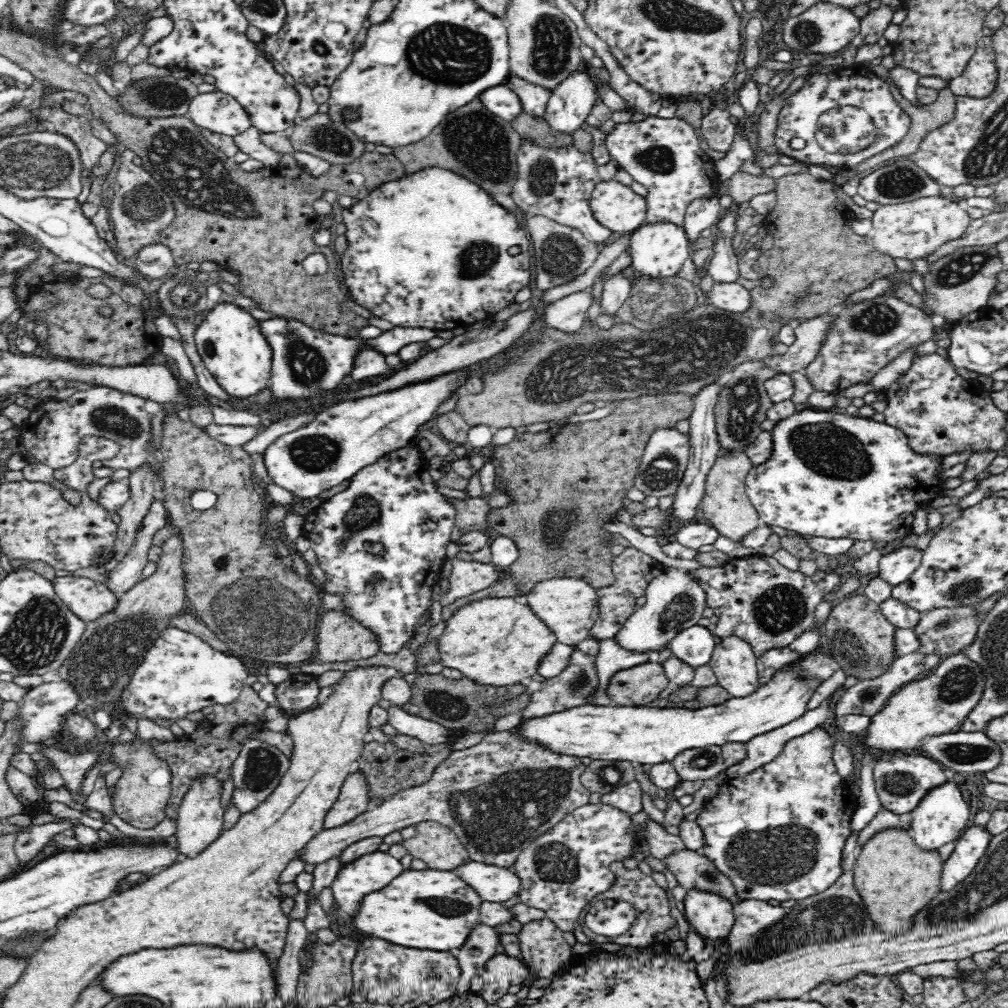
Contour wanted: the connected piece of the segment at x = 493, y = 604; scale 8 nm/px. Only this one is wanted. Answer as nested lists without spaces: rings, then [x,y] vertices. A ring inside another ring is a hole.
[[[484,597],[454,609],[438,641],[439,662],[444,667],[458,669],[468,678],[482,680],[482,684],[511,688],[527,682],[537,673],[538,662],[557,640],[549,626],[532,612],[525,601],[512,597]]]

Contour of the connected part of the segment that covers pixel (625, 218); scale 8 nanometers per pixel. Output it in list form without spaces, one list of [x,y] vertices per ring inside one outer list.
[[[614,179],[600,181],[592,192],[590,206],[595,219],[611,232],[634,232],[647,217],[645,198]]]

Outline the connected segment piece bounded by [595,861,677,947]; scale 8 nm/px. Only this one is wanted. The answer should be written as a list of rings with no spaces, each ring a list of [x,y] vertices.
[[[620,861],[609,864],[609,870],[616,876],[616,882],[612,884],[608,891],[595,897],[595,900],[624,900],[634,906],[637,911],[636,923],[632,924],[631,930],[624,935],[623,938],[616,940],[616,943],[622,946],[630,947],[646,947],[650,946],[657,940],[658,934],[664,933],[668,928],[676,926],[676,918],[670,914],[670,906],[668,905],[667,896],[664,888],[660,888],[656,882],[639,869],[628,870]]]

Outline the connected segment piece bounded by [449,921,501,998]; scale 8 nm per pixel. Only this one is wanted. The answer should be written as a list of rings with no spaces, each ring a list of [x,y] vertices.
[[[476,922],[471,928],[466,942],[460,948],[450,948],[452,956],[456,957],[461,968],[455,996],[466,998],[471,992],[471,980],[482,974],[487,960],[496,956],[500,950],[499,936],[494,927]]]

